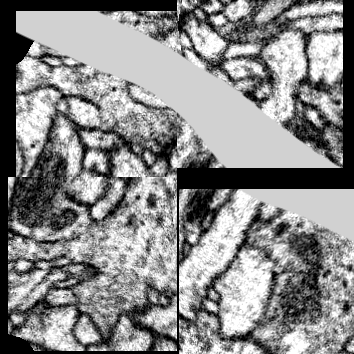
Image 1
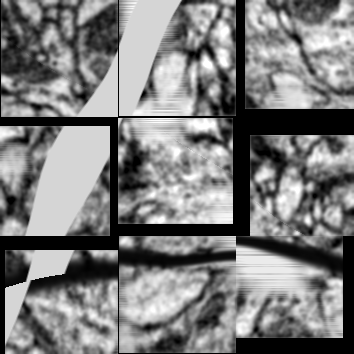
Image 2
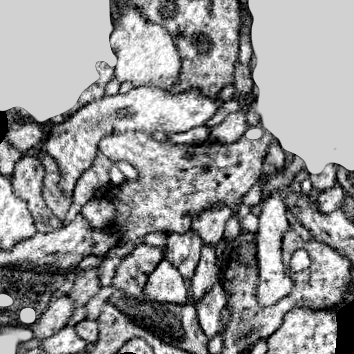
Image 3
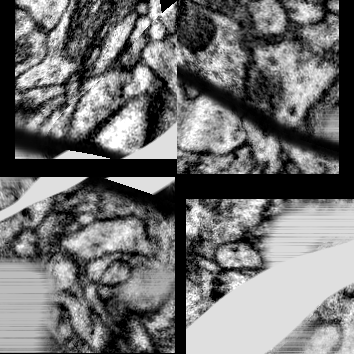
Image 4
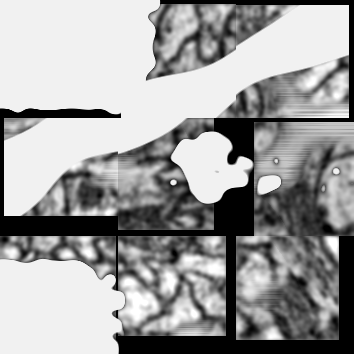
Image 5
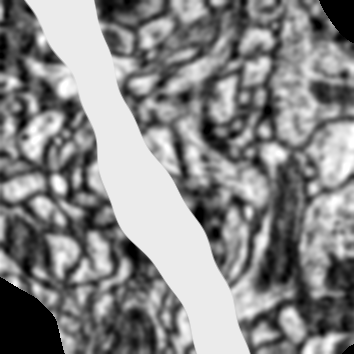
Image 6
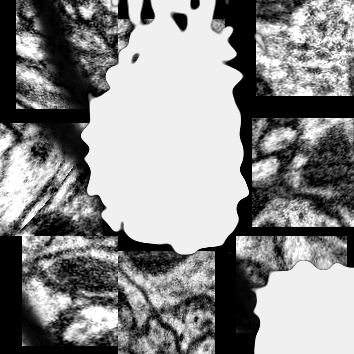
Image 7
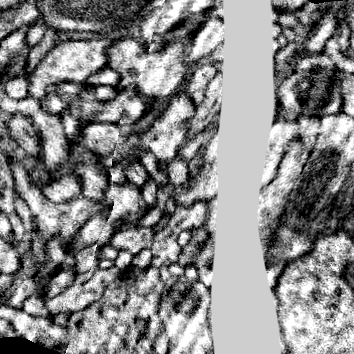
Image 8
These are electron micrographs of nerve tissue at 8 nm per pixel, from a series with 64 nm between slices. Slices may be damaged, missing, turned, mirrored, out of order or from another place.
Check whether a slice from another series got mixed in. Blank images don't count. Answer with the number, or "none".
5

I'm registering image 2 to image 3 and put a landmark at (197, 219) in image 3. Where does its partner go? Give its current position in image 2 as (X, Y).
(190, 137)

